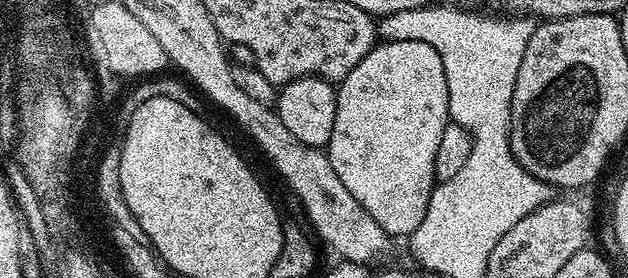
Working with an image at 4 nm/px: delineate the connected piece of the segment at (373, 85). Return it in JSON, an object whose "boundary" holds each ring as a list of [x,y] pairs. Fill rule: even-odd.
{"boundary":[[[421,40],[384,41],[382,44],[376,44],[365,56],[365,60],[361,60],[361,64],[357,64],[357,68],[353,68],[353,72],[349,72],[349,76],[345,76],[343,81],[338,83],[337,93],[339,95],[337,120],[333,120],[333,136],[325,148],[327,159],[333,164],[333,172],[337,172],[337,176],[341,176],[341,184],[345,184],[345,188],[349,188],[349,192],[353,192],[357,204],[361,204],[361,208],[365,208],[365,212],[369,212],[369,216],[373,216],[373,220],[377,220],[377,224],[388,236],[395,236],[395,234],[411,235],[417,228],[417,224],[421,224],[421,220],[425,220],[431,192],[437,185],[435,181],[437,148],[441,144],[441,132],[445,132],[445,128],[449,124],[447,112],[449,92],[447,91],[447,77],[445,76],[445,68],[441,64],[441,56],[437,56],[435,49]]]}

